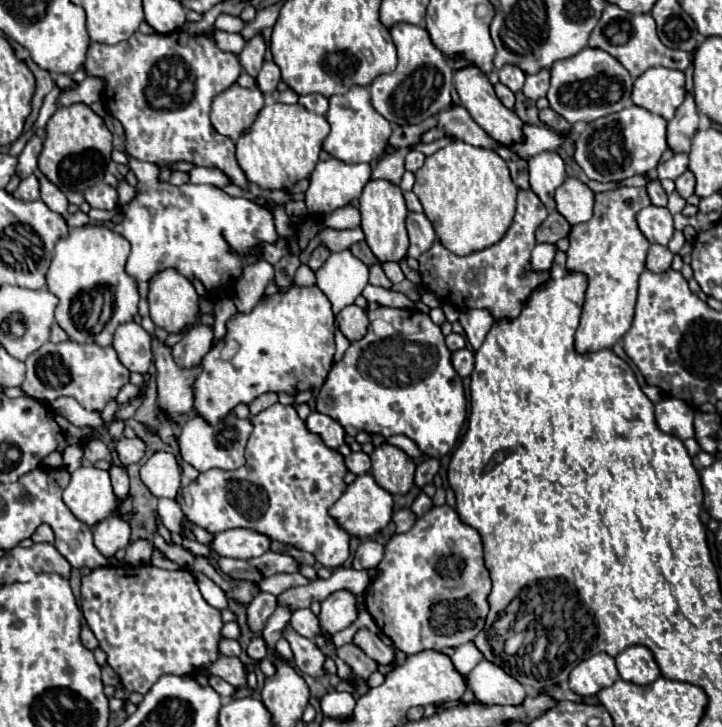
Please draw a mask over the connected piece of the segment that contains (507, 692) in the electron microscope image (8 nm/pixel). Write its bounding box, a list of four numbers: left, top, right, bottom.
[468,660,526,706]

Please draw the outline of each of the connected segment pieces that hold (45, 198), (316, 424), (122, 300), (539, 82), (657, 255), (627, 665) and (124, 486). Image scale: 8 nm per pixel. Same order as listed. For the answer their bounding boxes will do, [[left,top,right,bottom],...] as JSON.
[[34,170,68,216],[306,410,346,448],[46,226,140,346],[522,70,550,100],[646,244,674,272],[616,646,660,684],[108,464,128,498]]

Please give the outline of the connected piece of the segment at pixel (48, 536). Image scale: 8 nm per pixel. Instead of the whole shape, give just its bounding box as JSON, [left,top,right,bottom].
[32,524,54,544]

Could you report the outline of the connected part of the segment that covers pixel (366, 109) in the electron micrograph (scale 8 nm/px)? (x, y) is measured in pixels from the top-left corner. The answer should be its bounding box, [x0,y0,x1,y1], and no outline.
[324,86,392,164]

